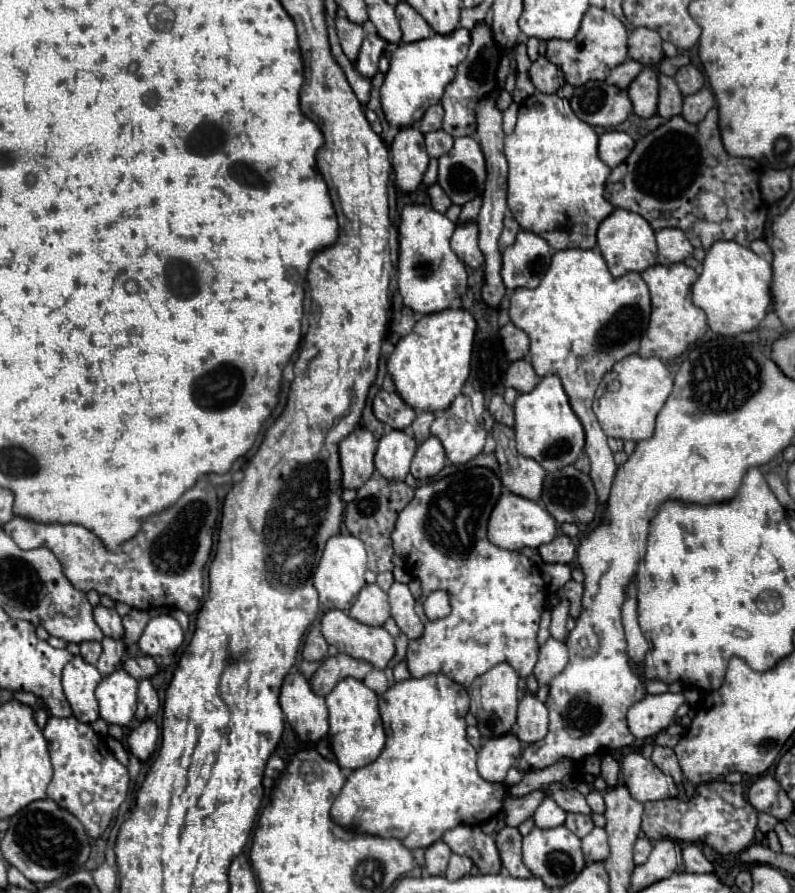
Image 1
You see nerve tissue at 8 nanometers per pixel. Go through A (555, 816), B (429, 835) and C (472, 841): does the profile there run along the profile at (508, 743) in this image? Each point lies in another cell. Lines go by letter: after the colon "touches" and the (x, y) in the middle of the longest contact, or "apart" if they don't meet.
A: apart
B: touches (481, 775)
C: apart

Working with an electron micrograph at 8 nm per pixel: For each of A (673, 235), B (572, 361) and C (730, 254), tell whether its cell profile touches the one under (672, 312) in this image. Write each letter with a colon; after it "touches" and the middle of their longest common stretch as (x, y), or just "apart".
A: touches (670, 264)
B: touches (650, 310)
C: touches (698, 306)

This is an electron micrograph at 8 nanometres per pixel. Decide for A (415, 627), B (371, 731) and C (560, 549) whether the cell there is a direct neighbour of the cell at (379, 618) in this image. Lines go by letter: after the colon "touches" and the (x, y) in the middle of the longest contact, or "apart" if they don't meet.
A: touches (389, 604)
B: apart
C: apart

